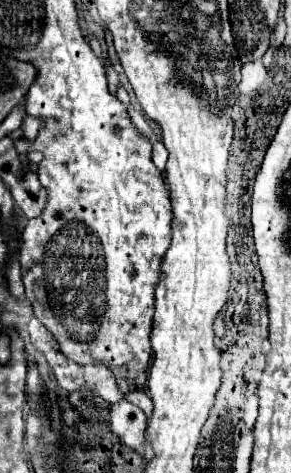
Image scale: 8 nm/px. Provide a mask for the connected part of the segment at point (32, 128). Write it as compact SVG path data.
M26 115L24 123L22 123L22 131L24 131L24 137L26 139L34 139L36 133L38 133L38 127L43 123L42 119Z

